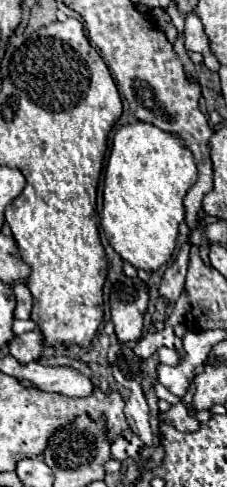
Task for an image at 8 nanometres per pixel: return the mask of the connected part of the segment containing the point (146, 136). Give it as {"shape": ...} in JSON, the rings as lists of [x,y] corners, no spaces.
{"shape":[[[146,122],[122,126],[112,140],[104,176],[104,206],[100,224],[114,248],[136,270],[156,272],[172,258],[178,226],[184,220],[184,196],[198,180],[190,150],[180,138]]]}

